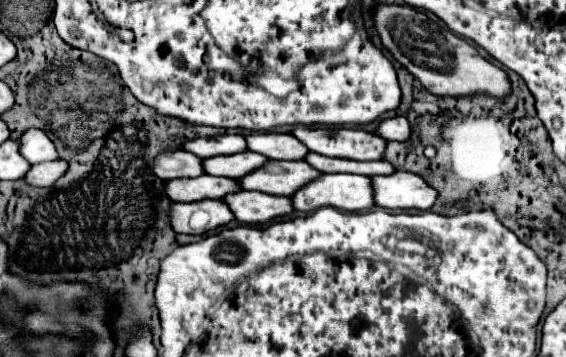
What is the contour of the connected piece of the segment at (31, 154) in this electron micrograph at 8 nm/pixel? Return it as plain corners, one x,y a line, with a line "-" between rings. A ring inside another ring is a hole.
27,129
19,141
23,147
25,159
31,163
43,163
43,161
59,159
59,153
57,153
53,141
41,129

